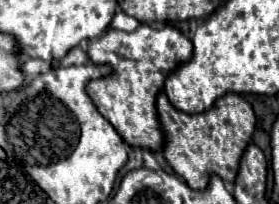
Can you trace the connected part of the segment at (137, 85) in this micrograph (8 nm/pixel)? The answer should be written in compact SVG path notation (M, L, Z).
M141 24L135 32L121 32L109 28L105 34L89 42L87 56L93 64L109 64L113 68L109 76L91 80L87 84L87 94L97 110L113 124L113 128L127 144L161 150L163 134L157 120L155 98L167 74L171 74L171 70L175 70L179 62L187 62L187 58L191 58L191 40L183 36L181 30L169 24Z

